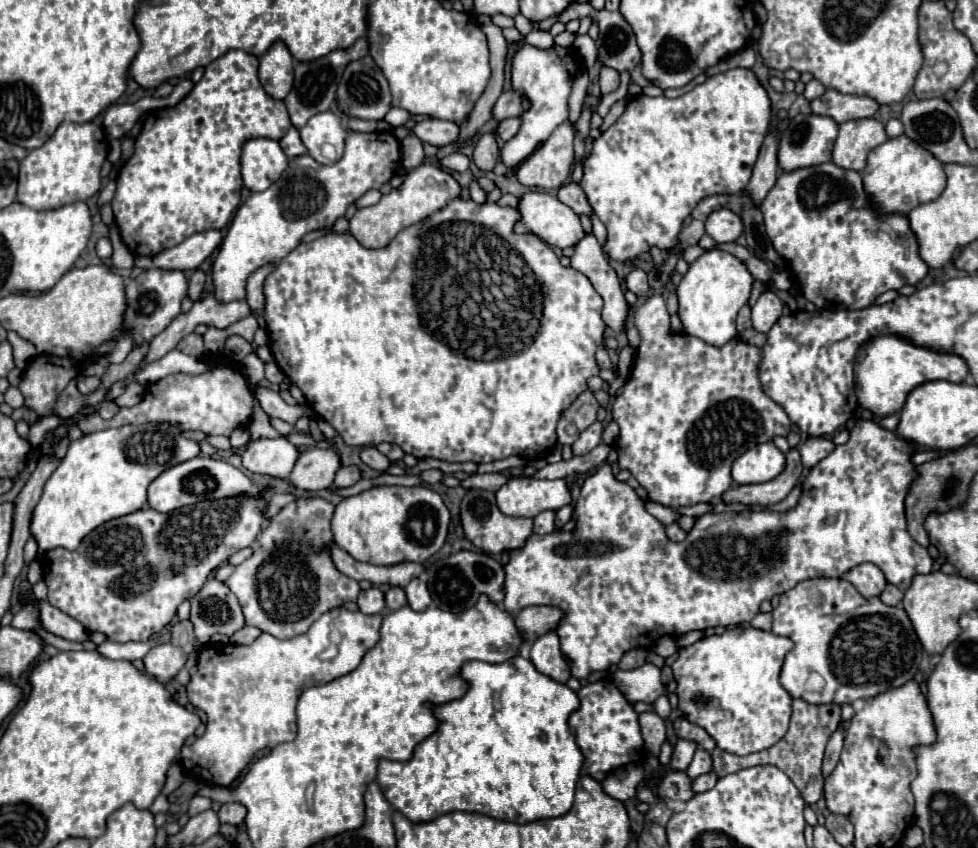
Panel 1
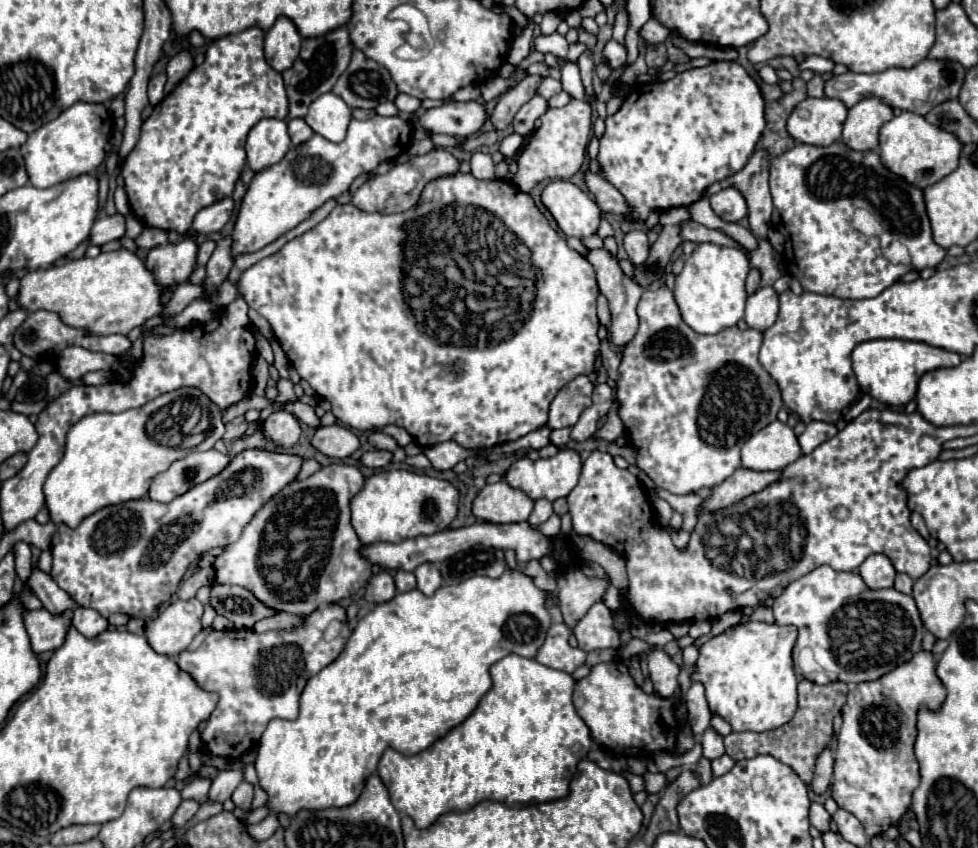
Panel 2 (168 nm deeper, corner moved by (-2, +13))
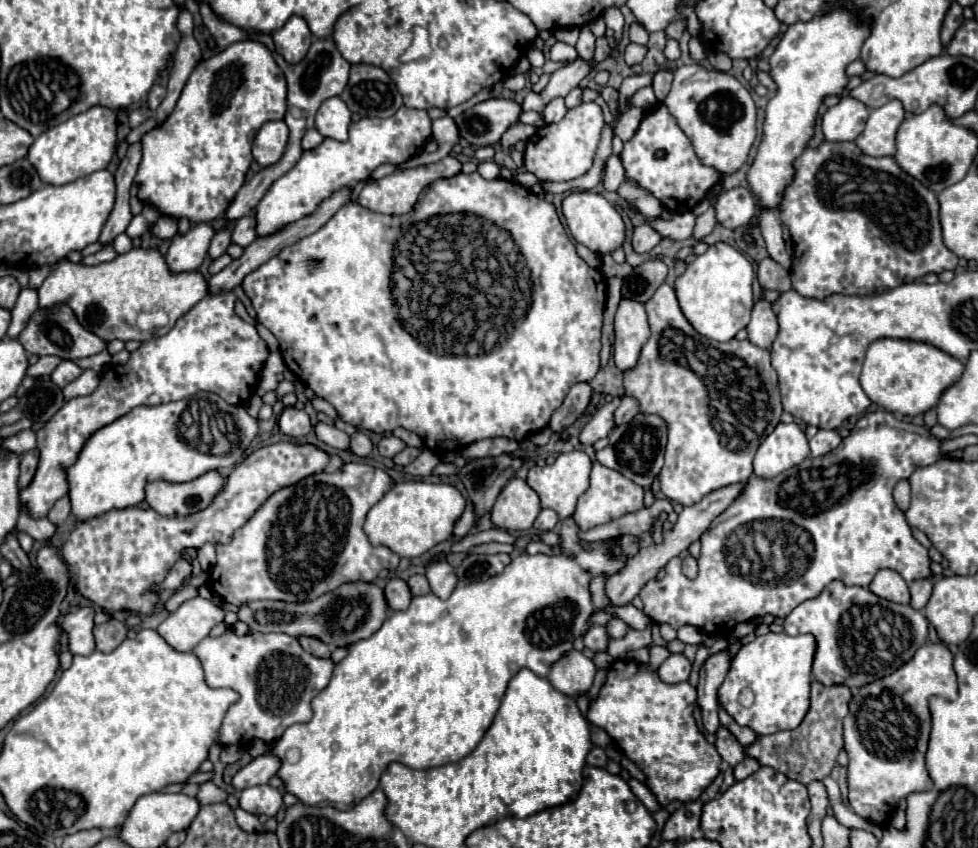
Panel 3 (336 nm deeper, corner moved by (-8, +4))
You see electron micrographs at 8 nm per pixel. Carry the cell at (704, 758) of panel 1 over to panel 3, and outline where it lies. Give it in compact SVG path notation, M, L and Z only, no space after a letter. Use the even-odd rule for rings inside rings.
M719 727L717 733L715 733L715 737L717 737L715 739L715 747L717 747L721 759L725 763L729 763L731 767L735 767L745 757L743 747L737 743L737 739L725 727Z

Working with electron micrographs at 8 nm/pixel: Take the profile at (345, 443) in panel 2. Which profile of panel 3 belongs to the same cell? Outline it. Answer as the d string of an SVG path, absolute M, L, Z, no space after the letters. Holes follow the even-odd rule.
M357 431L357 433L353 433L353 435L351 435L349 451L351 451L353 455L357 455L357 457L367 457L367 455L371 453L371 449L373 449L371 439L369 439L365 433Z

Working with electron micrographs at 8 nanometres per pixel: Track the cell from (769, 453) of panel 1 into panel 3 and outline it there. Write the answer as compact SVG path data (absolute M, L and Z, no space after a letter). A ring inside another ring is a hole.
M779 423L775 431L759 445L753 461L757 477L773 479L809 457L805 433L797 423Z

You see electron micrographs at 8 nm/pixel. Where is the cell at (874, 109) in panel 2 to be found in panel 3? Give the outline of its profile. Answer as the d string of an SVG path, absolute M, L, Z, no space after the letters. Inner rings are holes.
M889 101L871 111L863 133L855 139L857 147L871 157L895 155L895 131L905 119L901 101Z

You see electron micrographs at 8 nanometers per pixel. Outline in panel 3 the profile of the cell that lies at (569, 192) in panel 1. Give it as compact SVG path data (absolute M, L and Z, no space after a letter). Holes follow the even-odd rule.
M691 211L687 213L677 213L673 219L645 219L659 235L661 239L673 239L673 241L685 241L693 235L693 227L695 227L695 215Z

